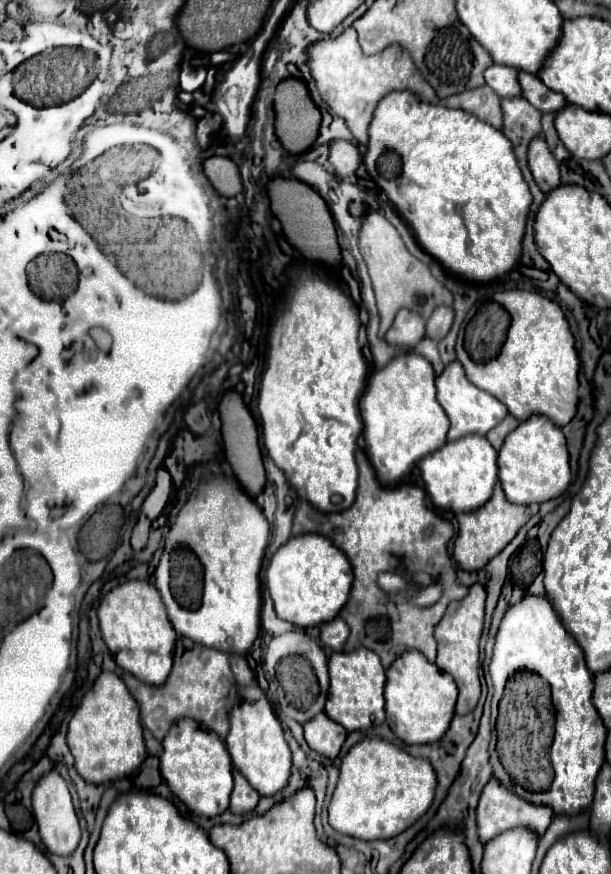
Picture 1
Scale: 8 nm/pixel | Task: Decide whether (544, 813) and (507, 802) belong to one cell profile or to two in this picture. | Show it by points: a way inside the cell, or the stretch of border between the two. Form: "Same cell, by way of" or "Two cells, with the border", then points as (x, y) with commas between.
Same cell, by way of (527, 808)

